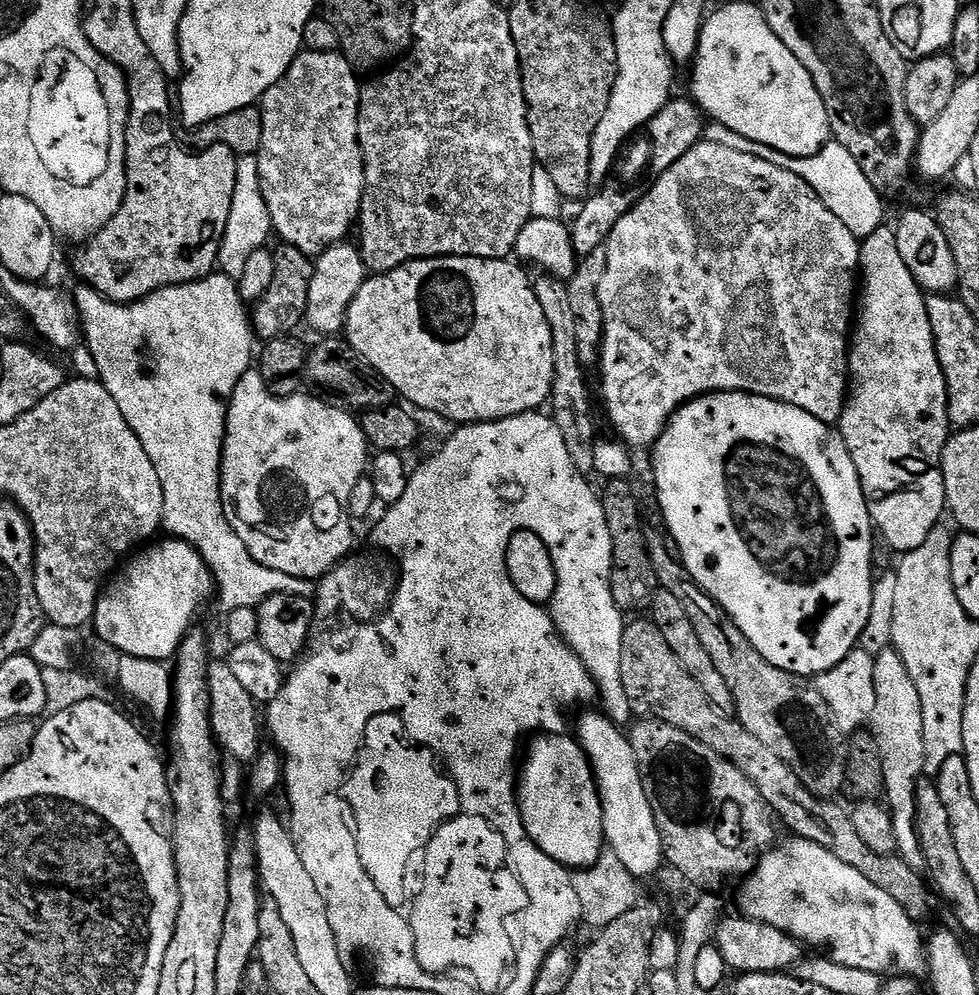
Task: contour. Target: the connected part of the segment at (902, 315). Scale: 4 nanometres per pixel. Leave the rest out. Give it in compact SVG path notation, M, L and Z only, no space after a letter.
M877 226L872 232L863 237L860 245L860 267L862 273L862 295L858 300L858 319L854 324L854 335L850 340L848 353L848 371L850 376L850 391L844 401L844 412L838 421L838 435L846 442L850 454L854 458L854 466L858 470L858 478L862 482L864 497L868 503L868 513L872 519L875 531L884 535L883 543L893 553L903 554L922 546L930 538L930 530L934 530L940 523L940 515L945 515L944 502L944 475L940 469L942 462L942 450L946 446L950 435L948 422L948 387L942 366L938 362L938 354L934 346L934 334L930 330L930 314L926 310L926 293L914 278L910 266L898 254L898 238L895 227Z

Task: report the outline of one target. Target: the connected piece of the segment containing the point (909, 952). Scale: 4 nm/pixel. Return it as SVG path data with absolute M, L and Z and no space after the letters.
M788 839L792 840L786 841L784 848L773 847L759 857L754 871L741 883L745 884L740 888L739 915L759 924L774 926L793 936L801 945L825 948L830 959L842 966L881 974L923 977L926 972L926 944L923 939L920 941L917 921L902 906L898 906L886 890L878 890L870 878L858 874L854 866L846 866L842 858L834 858L830 850L809 840Z

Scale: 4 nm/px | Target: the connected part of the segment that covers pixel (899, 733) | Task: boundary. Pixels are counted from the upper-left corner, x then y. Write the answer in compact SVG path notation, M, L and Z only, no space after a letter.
M893 647L875 655L874 664L874 714L870 721L871 734L882 750L883 773L887 807L892 813L896 852L901 860L911 868L920 870L925 867L922 846L919 842L919 830L916 827L916 792L925 775L926 738L922 730L922 698L918 698L918 686L906 670L906 662Z

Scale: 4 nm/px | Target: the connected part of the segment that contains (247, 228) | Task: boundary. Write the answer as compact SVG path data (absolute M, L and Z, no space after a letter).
M242 156L236 161L234 198L230 202L230 218L226 218L226 234L222 238L218 268L223 275L237 282L246 271L246 262L254 255L254 250L265 247L269 243L268 235L271 237L274 232L270 210L266 206L266 198L262 196L259 165L256 156Z

